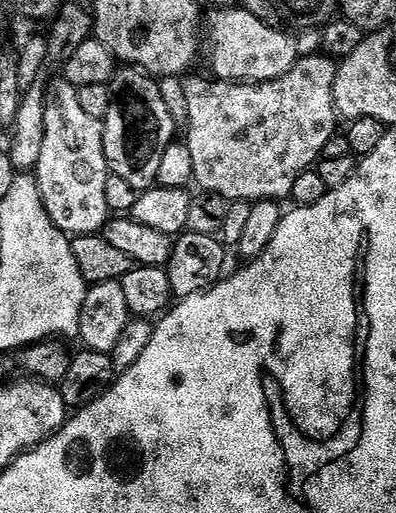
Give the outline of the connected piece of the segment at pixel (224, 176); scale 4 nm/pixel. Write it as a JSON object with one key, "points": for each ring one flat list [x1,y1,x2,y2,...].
{"points":[[323,53,311,55,308,59,300,58,293,65,290,71,281,76,280,79,269,80,267,83,253,82,224,82,209,79,191,79,187,77,182,80,183,83,183,103,187,106,187,136,185,142,189,153,193,157,194,182,199,183,198,190,208,195,219,195,222,199,234,201,236,203,264,203,267,200,283,201,288,198,297,182,297,177,301,173,312,170,323,159,323,150,325,145,337,133,337,112,335,109,335,73,337,70,336,60]]}

